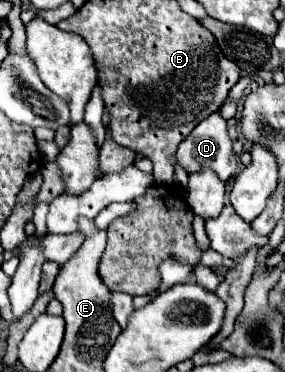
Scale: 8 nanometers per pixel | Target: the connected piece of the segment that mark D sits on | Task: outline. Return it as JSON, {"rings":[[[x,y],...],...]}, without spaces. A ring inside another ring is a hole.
{"rings":[[[212,113],[180,143],[178,163],[188,173],[212,169],[222,181],[228,181],[238,167],[232,145],[234,141],[230,139],[228,131],[222,131],[220,113]]]}

